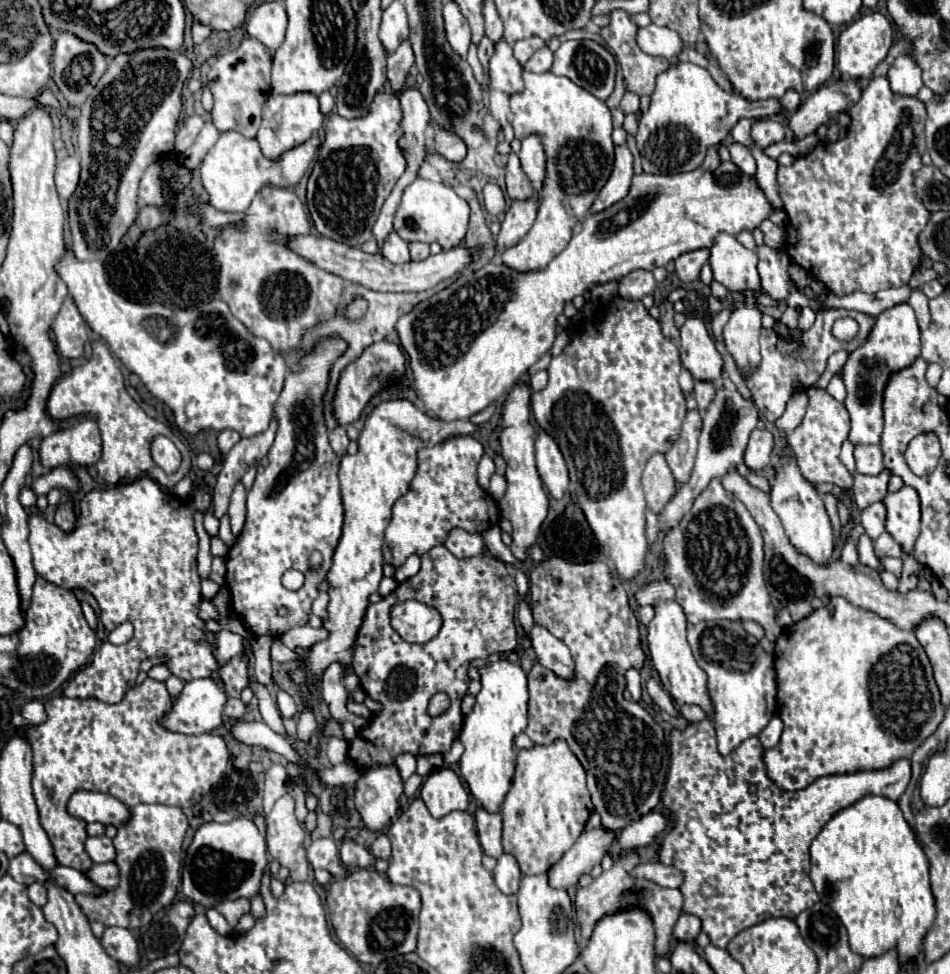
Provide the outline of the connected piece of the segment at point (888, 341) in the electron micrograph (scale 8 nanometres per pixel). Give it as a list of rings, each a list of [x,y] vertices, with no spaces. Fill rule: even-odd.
[[[908,303],[894,305],[882,315],[878,315],[878,323],[874,325],[870,337],[862,347],[858,347],[846,361],[842,373],[844,373],[844,385],[846,385],[846,409],[852,419],[852,429],[848,435],[848,441],[852,445],[862,443],[880,443],[882,433],[882,389],[892,371],[908,367],[916,357],[920,355],[920,329],[916,323],[914,309]]]

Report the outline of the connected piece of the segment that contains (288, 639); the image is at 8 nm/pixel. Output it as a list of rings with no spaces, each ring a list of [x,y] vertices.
[[[308,625],[304,627],[294,627],[290,631],[286,631],[280,641],[286,643],[288,649],[296,649],[296,647],[302,647],[302,649],[310,649],[314,643],[326,639],[330,635],[330,631],[326,631],[326,627],[318,627],[318,629],[312,629]]]

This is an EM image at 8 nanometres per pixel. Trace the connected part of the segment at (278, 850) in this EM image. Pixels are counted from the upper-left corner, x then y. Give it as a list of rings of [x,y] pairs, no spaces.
[[[284,795],[274,803],[266,823],[266,843],[272,859],[290,871],[292,881],[306,881],[310,875],[310,865],[304,855],[306,831],[294,817],[292,795]]]

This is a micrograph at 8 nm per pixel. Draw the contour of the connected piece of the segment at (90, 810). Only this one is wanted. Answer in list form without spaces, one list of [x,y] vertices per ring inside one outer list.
[[[76,791],[68,801],[68,813],[86,823],[102,823],[102,825],[122,825],[130,811],[124,803],[114,799],[112,795],[96,793],[96,791]]]

